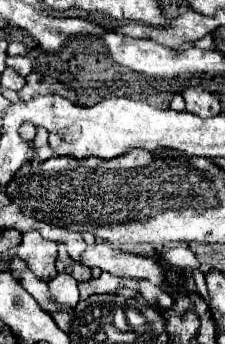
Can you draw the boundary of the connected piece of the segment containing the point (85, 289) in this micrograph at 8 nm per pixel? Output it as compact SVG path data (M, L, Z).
M102 272L100 278L92 278L80 284L80 300L86 300L92 294L114 294L118 288L137 289L138 280L126 278L114 278L108 272Z

